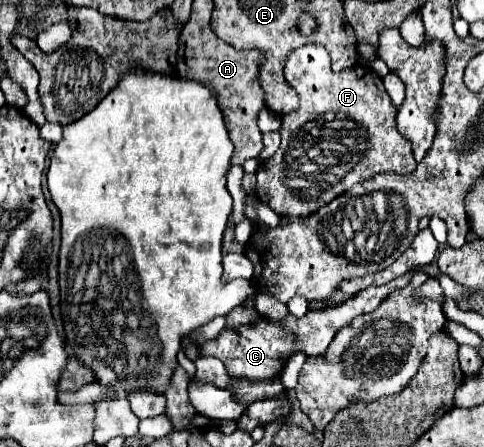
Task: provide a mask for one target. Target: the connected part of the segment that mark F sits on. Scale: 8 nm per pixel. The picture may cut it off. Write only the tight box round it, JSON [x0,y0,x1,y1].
[257,45,417,217]

